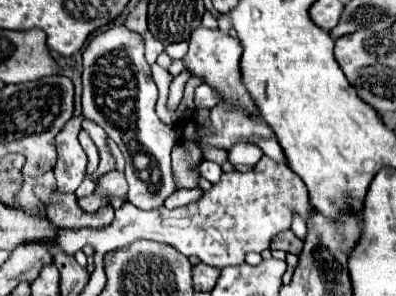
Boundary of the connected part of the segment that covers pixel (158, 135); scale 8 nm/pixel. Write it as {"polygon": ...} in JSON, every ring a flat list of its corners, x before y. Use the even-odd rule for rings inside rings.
{"polygon":[[114,26,98,32,90,40,82,58,82,114,100,122,102,128,114,128,114,110,110,112,110,106,116,106,116,144,124,156,132,156,132,160,126,160,126,180,130,186,126,200,140,210,162,208,164,200,176,192,170,152,180,138,180,132,176,126,168,126,156,116,154,106,158,100,158,88,152,82,150,66,144,60,144,38,124,26],[136,156,148,156,150,164,144,170,138,170,134,166]]}

